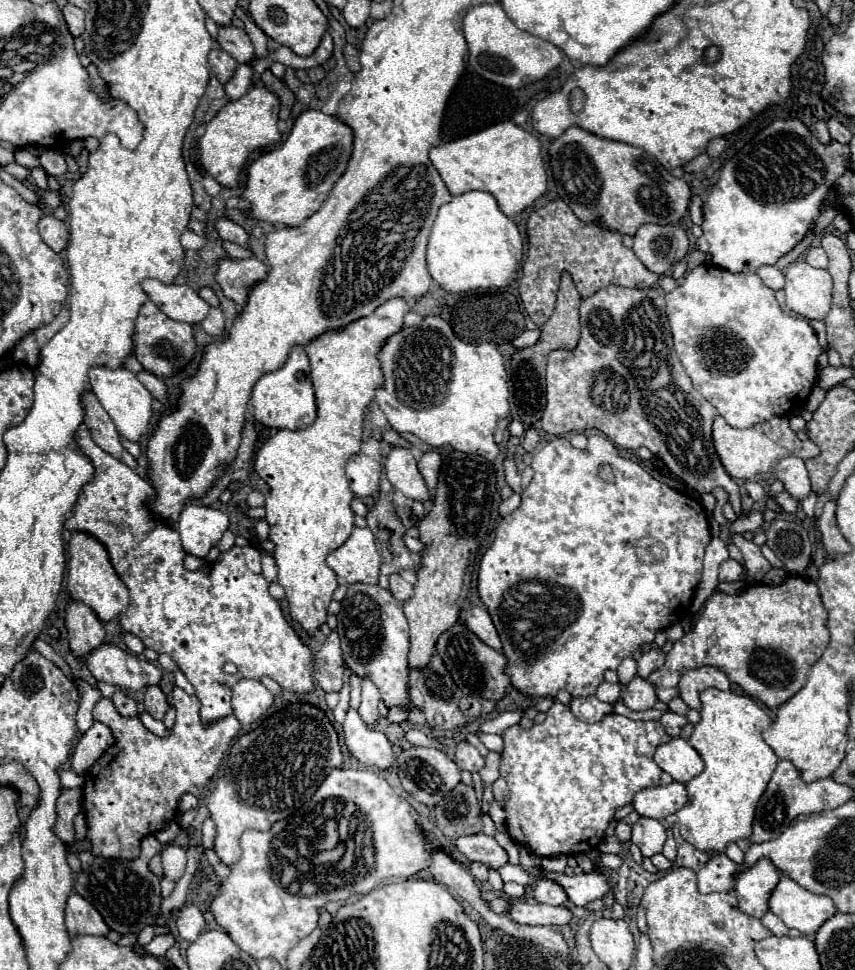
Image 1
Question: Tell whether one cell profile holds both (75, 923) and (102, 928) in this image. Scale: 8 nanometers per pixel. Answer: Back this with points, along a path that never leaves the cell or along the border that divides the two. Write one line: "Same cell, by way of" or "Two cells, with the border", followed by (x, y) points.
Same cell, by way of (88, 924)

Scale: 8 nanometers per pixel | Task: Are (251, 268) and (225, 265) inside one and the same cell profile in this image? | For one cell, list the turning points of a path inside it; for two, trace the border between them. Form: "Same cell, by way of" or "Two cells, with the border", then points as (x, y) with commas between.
Same cell, by way of (238, 267)

